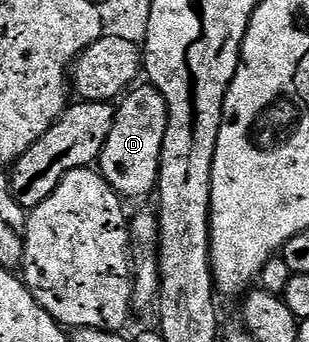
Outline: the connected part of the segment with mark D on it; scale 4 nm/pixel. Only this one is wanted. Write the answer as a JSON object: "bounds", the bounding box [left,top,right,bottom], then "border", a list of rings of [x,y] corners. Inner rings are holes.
{"bounds":[97,82,167,197],"border":[[[143,82],[132,87],[118,101],[115,121],[109,130],[105,146],[99,152],[97,168],[108,186],[118,192],[120,197],[147,196],[156,191],[166,129],[167,103],[163,95],[156,88],[152,88],[150,83]]]}

